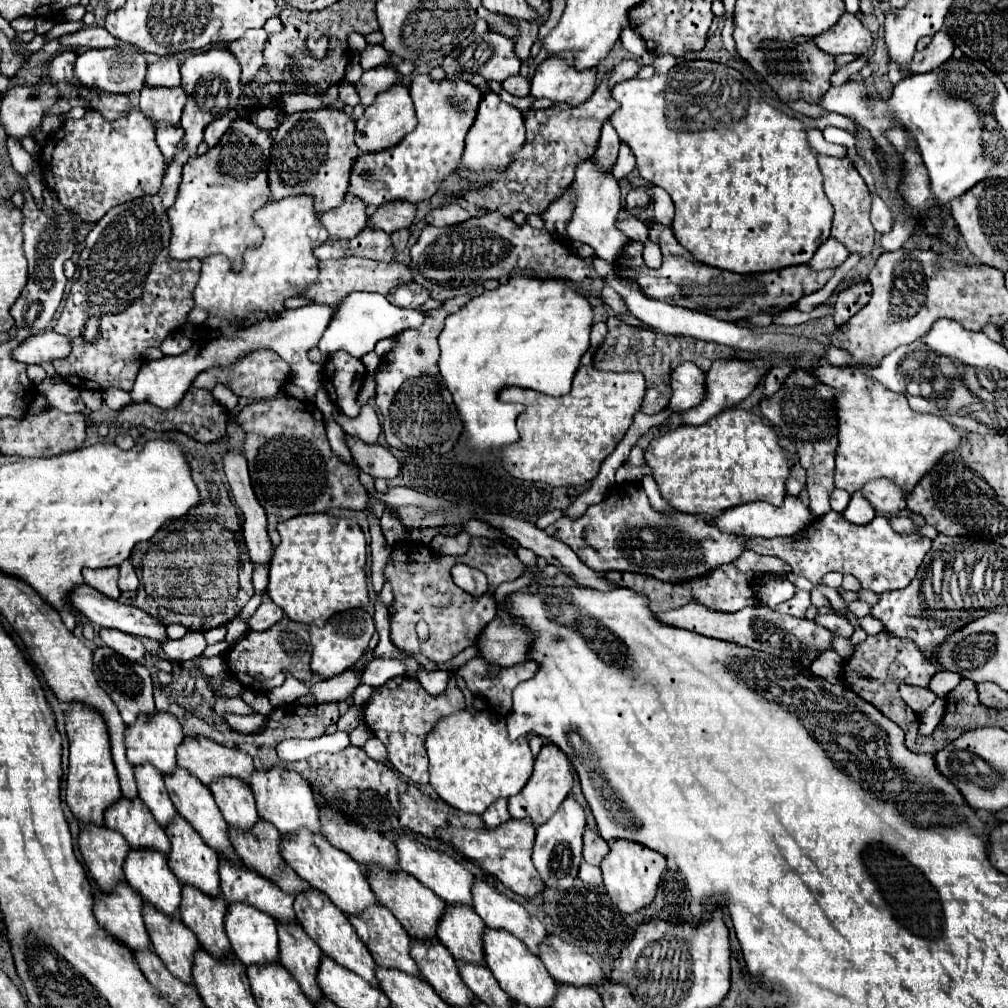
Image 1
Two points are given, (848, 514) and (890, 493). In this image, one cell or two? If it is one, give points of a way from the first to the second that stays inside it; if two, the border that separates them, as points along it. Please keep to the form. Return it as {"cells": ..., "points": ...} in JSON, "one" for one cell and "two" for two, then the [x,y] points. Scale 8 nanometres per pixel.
{"cells":"two","points":[[860,491],[864,495],[864,498],[866,498],[866,500],[868,500],[868,502],[872,504],[872,508],[876,510],[877,515]]}

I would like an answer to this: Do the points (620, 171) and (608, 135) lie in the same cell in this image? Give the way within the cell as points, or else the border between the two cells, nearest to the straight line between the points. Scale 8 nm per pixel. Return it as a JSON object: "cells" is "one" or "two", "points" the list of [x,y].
{"cells":"two","points":[[612,171],[612,168],[614,167],[614,164],[616,163],[618,157],[621,141]]}

